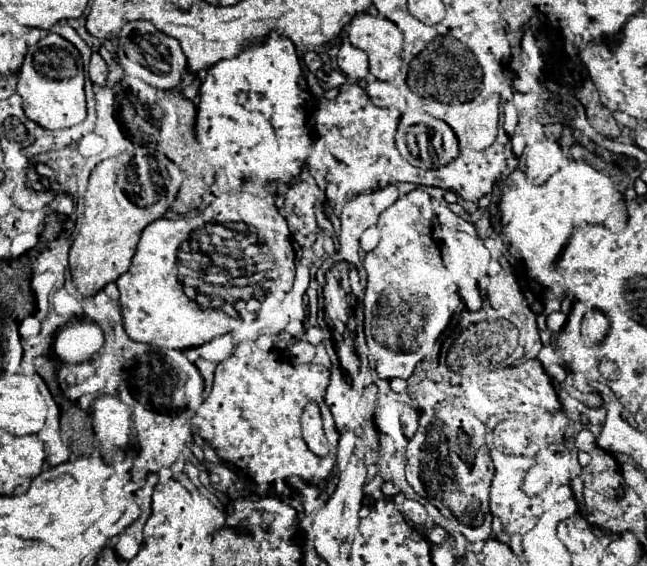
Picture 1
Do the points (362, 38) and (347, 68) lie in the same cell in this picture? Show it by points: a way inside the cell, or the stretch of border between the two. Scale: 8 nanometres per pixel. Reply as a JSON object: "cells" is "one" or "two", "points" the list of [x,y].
{"cells":"two","points":[[346,40],[349,41],[352,45],[354,45],[354,47],[358,47],[358,49],[363,49],[368,54],[369,77]]}

